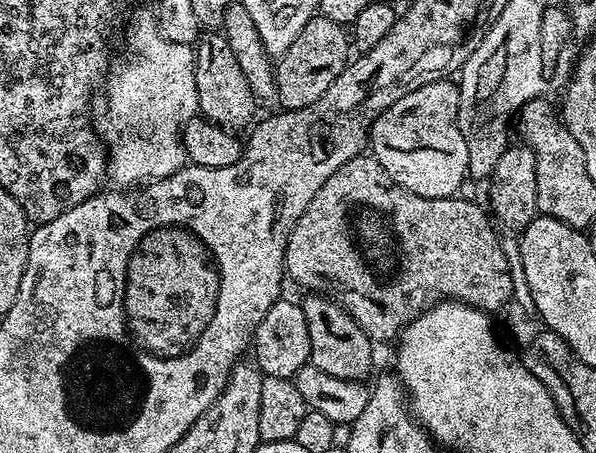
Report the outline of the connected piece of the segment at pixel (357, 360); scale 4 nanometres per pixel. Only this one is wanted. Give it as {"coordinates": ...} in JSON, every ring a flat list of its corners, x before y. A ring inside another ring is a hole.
{"coordinates":[[307,294,301,303,305,314,305,326,309,326,309,363,317,366,317,370,325,370,325,374,333,374,333,378,366,381,371,367,375,364,373,341,367,337,365,330,353,322,353,318,334,299,323,294]]}

